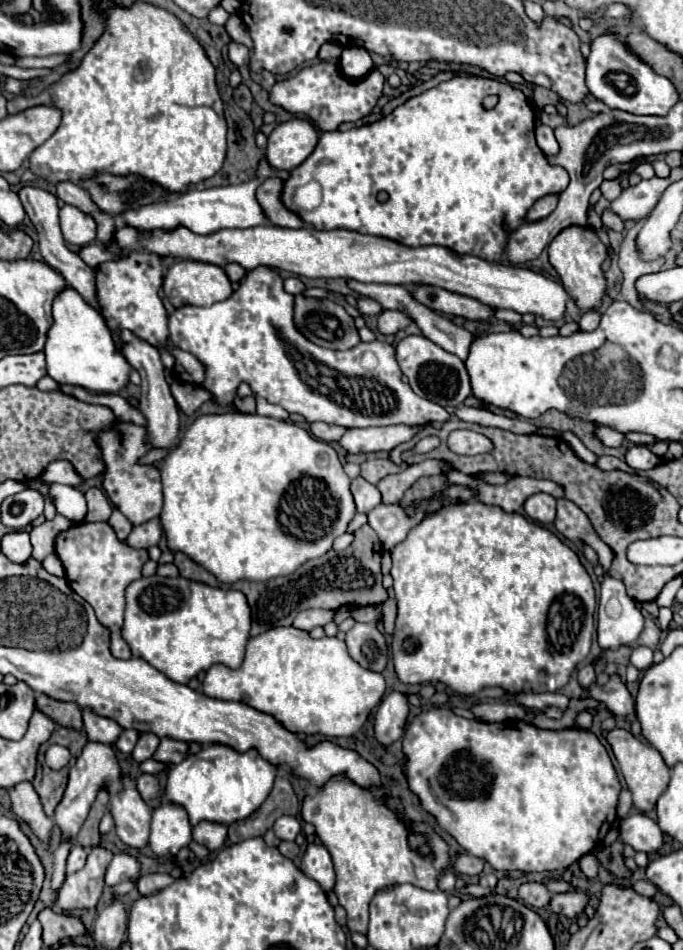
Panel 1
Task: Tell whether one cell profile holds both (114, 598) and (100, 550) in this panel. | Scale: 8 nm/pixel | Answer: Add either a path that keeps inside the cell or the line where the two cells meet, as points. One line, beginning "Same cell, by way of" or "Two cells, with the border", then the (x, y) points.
Same cell, by way of (103, 592), (97, 580)

